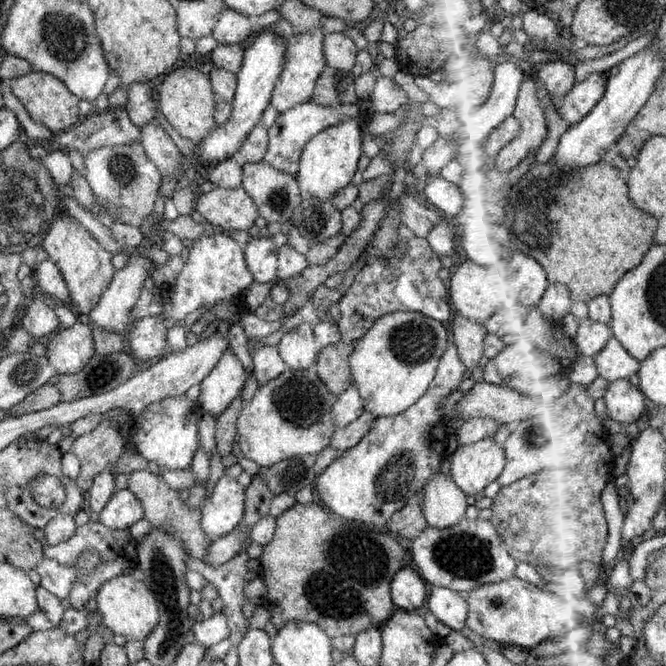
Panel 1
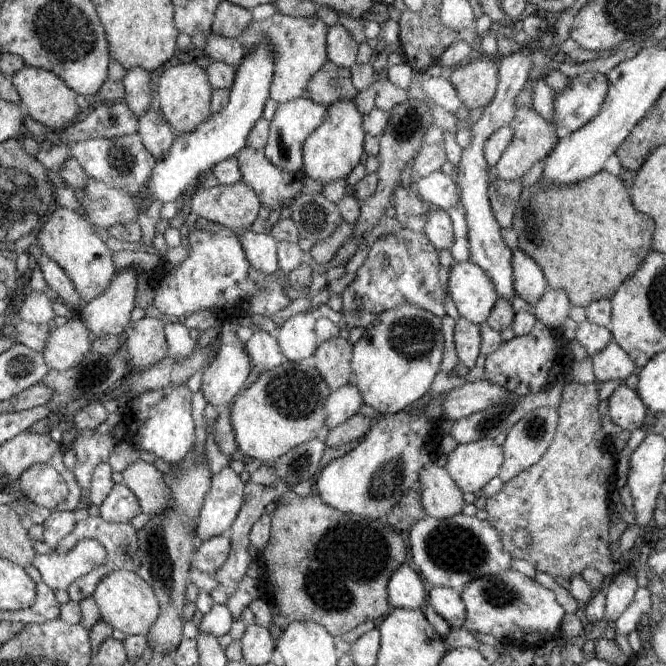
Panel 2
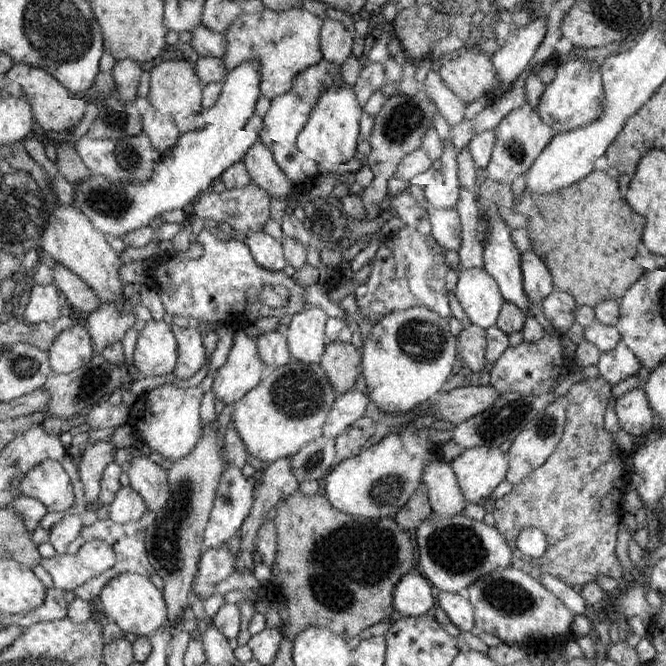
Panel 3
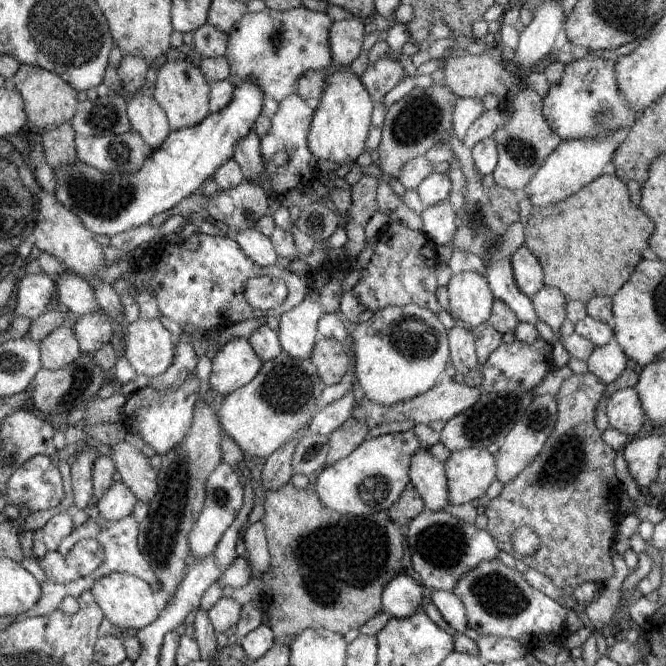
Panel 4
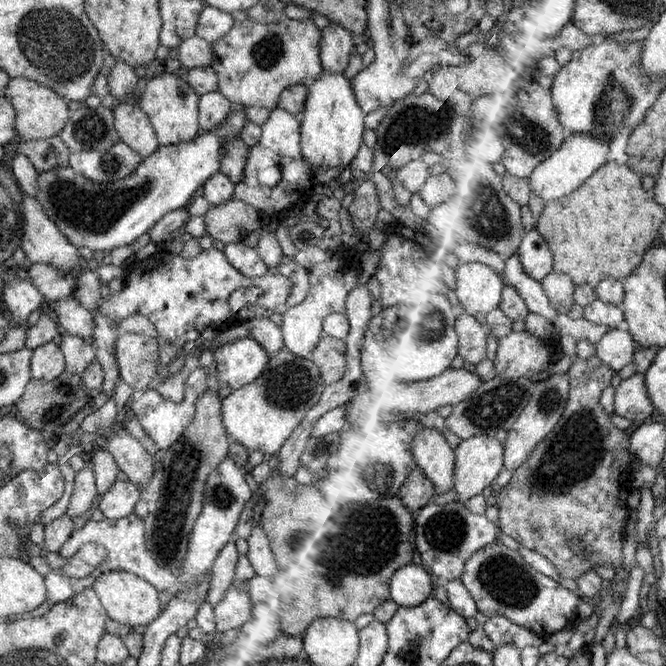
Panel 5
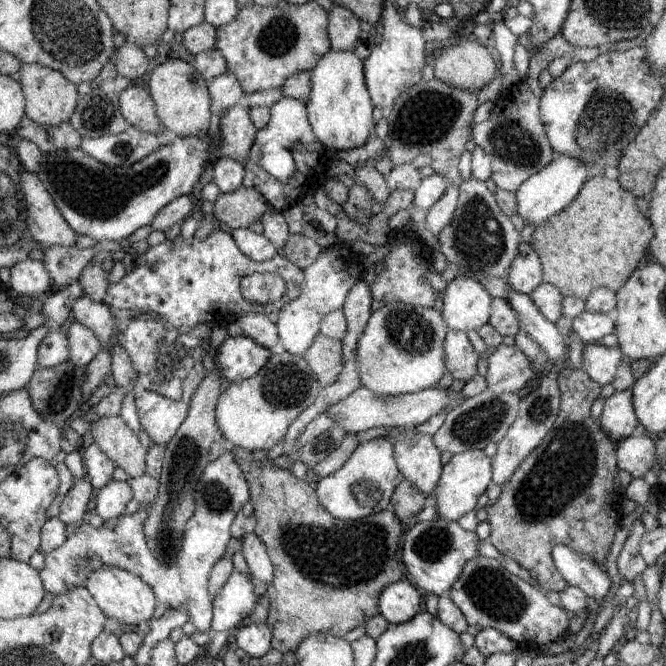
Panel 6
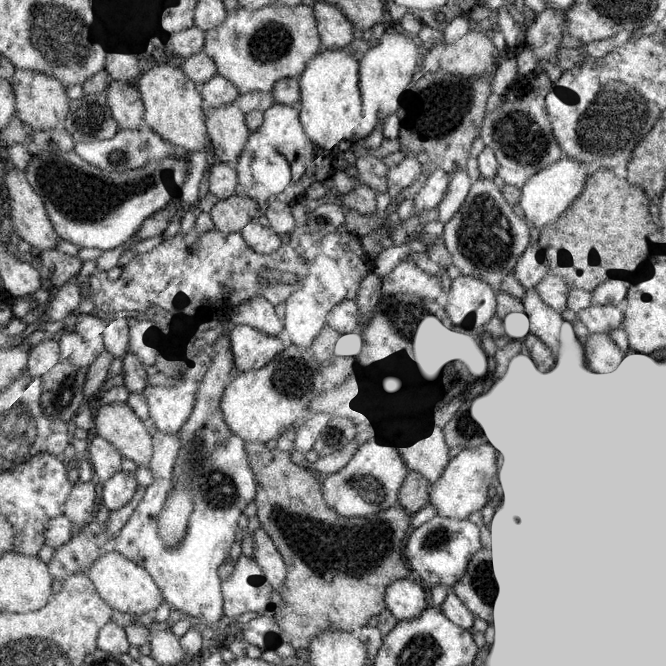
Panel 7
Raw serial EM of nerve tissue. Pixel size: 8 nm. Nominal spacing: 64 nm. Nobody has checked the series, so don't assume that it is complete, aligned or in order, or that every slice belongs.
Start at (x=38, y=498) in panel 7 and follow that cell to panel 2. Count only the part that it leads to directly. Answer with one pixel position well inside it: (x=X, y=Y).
(x=42, y=485)

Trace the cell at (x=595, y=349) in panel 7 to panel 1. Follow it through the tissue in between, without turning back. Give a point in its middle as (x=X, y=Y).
(x=614, y=363)

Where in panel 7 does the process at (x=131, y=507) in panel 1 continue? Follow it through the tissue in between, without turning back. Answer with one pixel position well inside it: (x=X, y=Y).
(x=119, y=490)

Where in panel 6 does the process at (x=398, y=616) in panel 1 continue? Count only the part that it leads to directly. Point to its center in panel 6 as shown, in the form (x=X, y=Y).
(x=410, y=657)

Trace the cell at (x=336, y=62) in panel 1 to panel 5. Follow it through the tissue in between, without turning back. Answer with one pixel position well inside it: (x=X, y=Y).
(x=336, y=44)

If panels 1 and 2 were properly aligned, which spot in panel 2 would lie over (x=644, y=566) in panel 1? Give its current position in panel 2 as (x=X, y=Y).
(x=645, y=571)

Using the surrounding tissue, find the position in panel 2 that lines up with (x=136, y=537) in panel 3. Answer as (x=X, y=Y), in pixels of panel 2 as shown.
(x=128, y=535)

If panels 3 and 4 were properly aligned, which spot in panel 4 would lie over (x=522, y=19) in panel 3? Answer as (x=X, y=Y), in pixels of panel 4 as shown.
(x=530, y=21)

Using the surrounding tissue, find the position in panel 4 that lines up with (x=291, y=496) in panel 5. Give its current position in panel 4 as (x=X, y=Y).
(x=287, y=496)

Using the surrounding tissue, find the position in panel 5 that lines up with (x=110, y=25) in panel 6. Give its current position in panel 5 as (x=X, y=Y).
(x=100, y=39)

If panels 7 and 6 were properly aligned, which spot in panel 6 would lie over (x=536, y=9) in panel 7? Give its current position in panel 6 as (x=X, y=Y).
(x=529, y=15)

